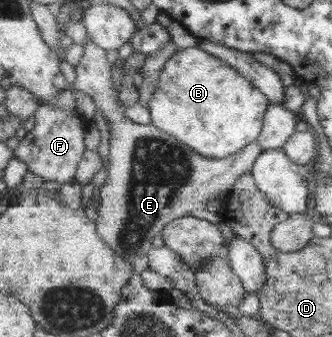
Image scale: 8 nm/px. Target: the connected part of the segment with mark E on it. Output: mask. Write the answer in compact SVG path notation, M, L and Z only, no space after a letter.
M89 37L82 47L84 54L76 66L76 78L70 83L70 89L72 92L81 91L92 98L97 109L108 122L111 132L107 179L101 186L99 208L94 213L97 231L108 247L132 260L140 254L148 255L152 249L152 239L161 233L166 225L180 217L188 216L192 211L206 209L214 197L232 190L240 177L253 171L263 149L257 140L231 156L222 159L206 157L152 123L144 125L132 121L126 115L124 106L120 104L120 91L117 83L112 79L113 63L108 61L108 51L91 41Z

